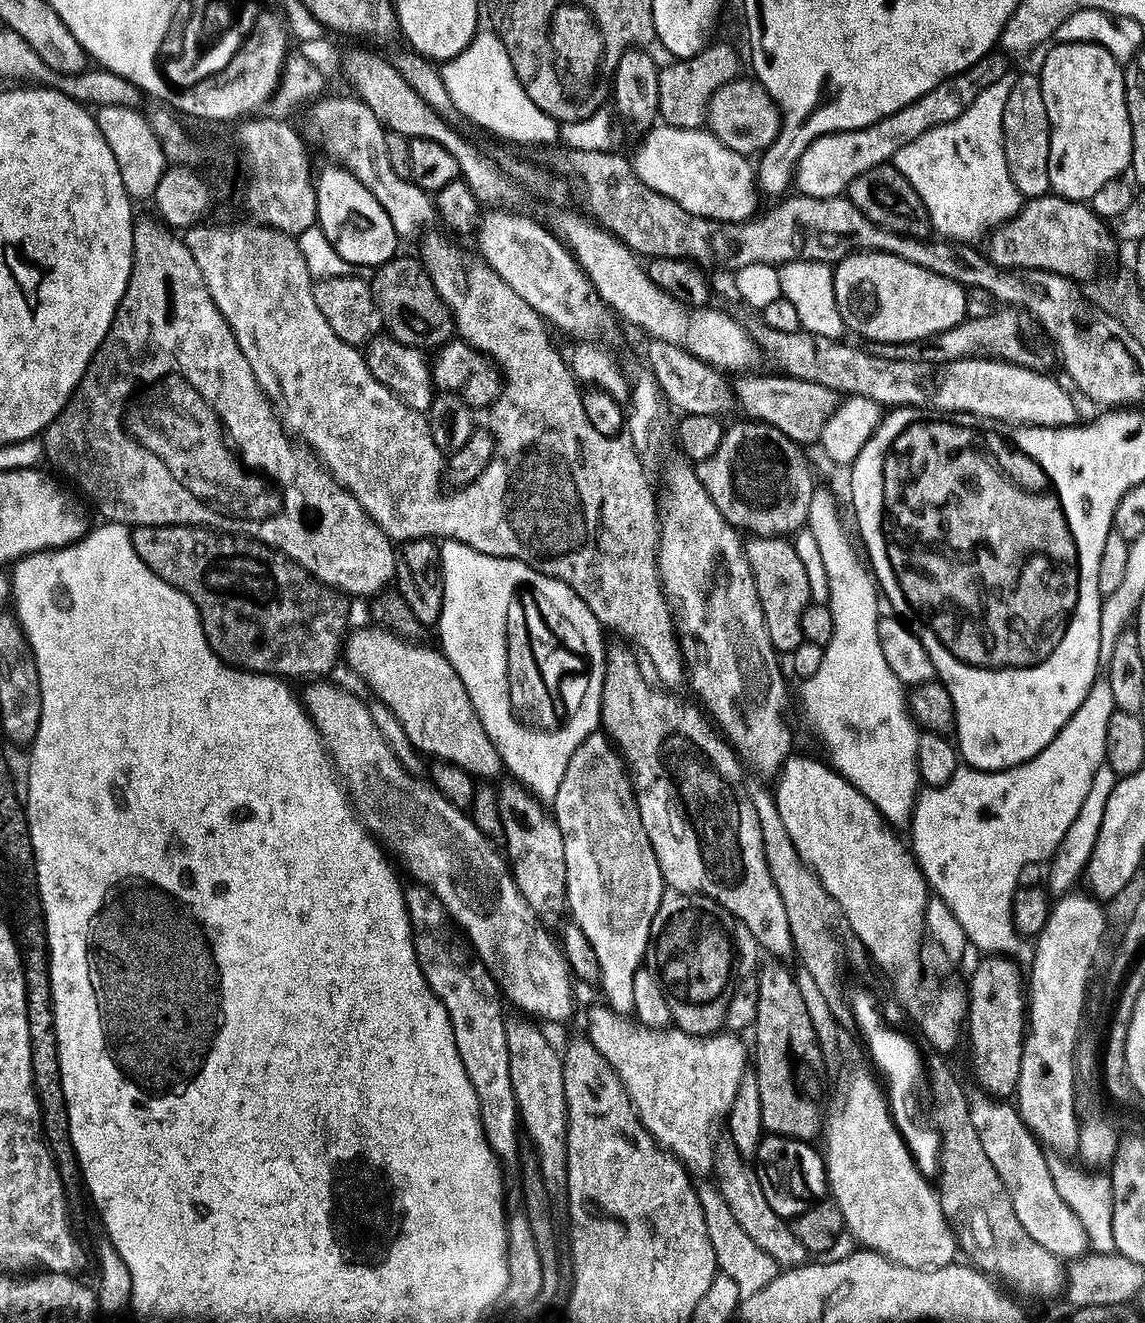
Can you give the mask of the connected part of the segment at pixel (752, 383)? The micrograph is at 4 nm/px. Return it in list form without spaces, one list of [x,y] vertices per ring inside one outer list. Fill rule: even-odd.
[[[740,374],[735,378],[734,396],[751,419],[765,425],[782,430],[790,439],[800,446],[819,441],[820,431],[835,410],[838,393],[834,389],[822,386],[818,382],[799,380],[793,376],[776,374],[777,376],[754,376],[756,374]],[[740,399],[740,402],[739,402]]]

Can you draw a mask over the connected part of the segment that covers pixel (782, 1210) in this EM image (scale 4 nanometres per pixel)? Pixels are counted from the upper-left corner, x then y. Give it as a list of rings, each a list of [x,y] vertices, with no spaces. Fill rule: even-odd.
[[[766,1134],[761,1137],[756,1154],[756,1175],[766,1202],[779,1217],[793,1220],[826,1194],[827,1176],[823,1155],[809,1141]],[[824,1195],[824,1196],[823,1196]]]

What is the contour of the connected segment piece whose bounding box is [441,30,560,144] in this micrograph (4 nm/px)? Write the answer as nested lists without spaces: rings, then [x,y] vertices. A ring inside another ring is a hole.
[[[491,30],[477,31],[464,51],[441,67],[443,84],[450,94],[452,107],[468,119],[492,130],[502,128],[506,140],[520,144],[550,144],[559,141],[559,121],[536,106],[516,82],[516,71],[509,62],[501,40]]]

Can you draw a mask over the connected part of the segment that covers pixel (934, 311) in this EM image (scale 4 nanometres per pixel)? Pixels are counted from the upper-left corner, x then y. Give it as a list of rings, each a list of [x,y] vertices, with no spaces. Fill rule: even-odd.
[[[854,252],[839,261],[834,271],[830,291],[838,302],[845,329],[876,344],[901,344],[933,336],[958,326],[970,312],[969,293],[963,284],[889,252]]]

